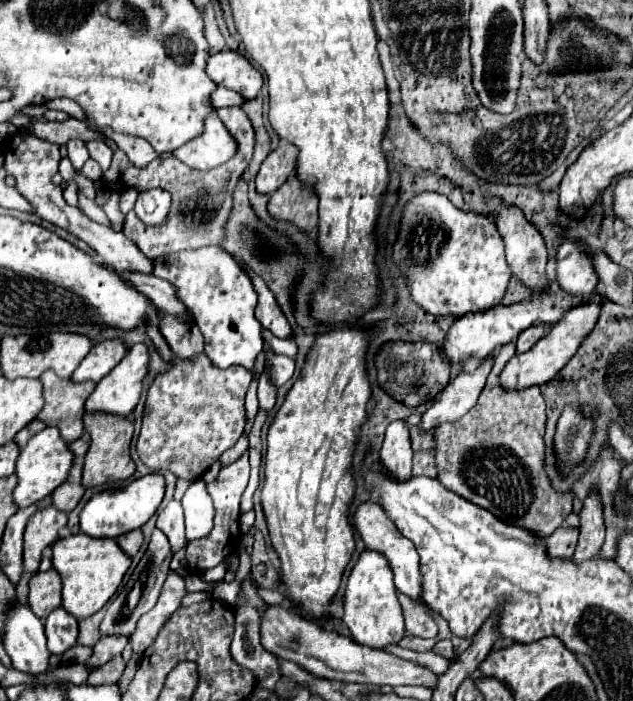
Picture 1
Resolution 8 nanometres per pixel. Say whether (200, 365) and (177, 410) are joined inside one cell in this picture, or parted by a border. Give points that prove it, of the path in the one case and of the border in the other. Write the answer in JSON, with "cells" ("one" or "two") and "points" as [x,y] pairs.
{"cells":"one","points":[[188,388]]}

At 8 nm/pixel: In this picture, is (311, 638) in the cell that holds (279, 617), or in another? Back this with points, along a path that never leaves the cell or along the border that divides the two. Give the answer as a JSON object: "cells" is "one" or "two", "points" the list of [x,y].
{"cells":"one","points":[[299,624]]}

